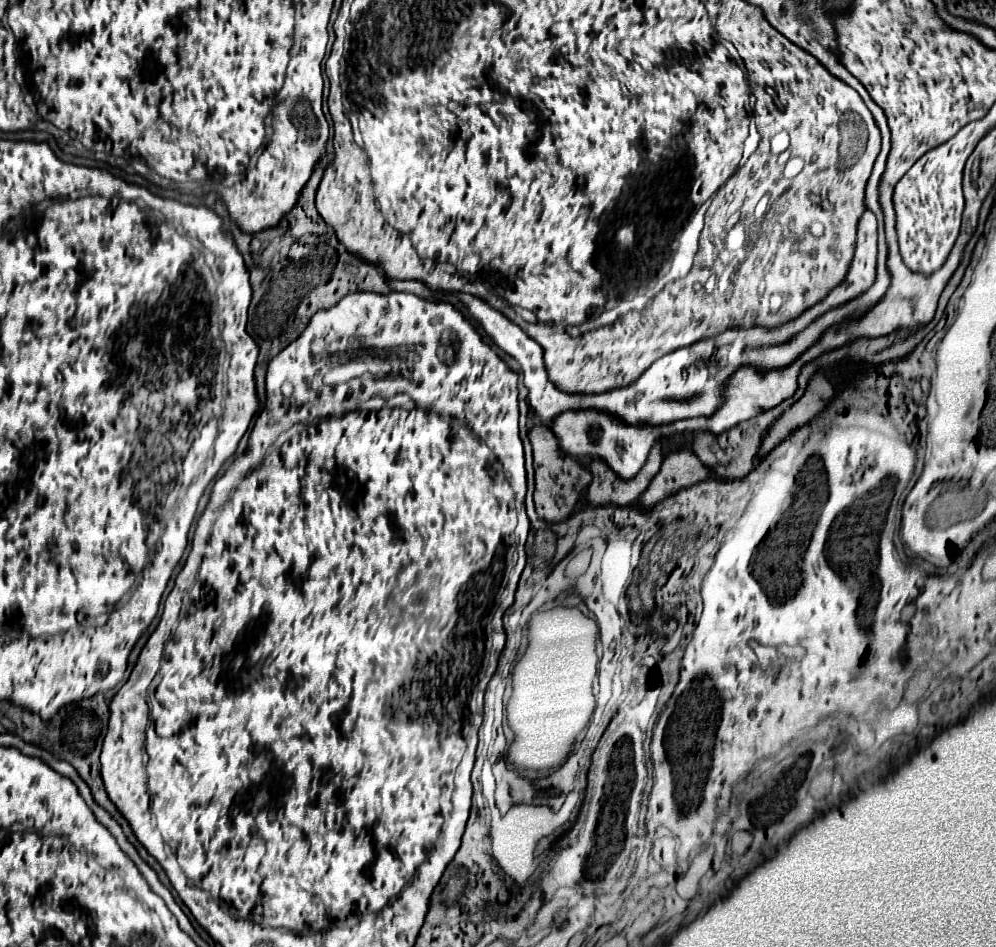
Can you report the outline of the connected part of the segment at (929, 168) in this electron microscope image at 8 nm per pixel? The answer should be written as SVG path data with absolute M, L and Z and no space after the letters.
M963 126L951 140L927 152L897 184L895 210L899 248L905 264L921 274L933 274L949 256L961 226L963 214L963 188L961 184L947 184L947 170L963 170L969 154L975 150L977 140L969 138L969 126Z

